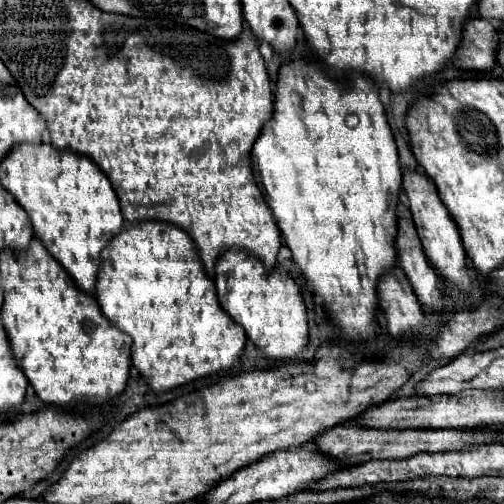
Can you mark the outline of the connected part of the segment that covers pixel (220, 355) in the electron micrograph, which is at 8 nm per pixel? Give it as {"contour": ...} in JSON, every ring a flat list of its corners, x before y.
{"contour":[[165,221,125,223,123,231,113,237,101,257,103,267,97,275,95,299,111,325,133,337,133,365,157,395,239,365,247,341,245,331,221,309,215,295,215,283,207,277,203,263,195,253,195,245,185,231]]}

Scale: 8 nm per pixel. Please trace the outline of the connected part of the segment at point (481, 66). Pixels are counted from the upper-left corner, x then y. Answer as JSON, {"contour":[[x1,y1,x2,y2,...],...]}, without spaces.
{"contour":[[469,19,453,63,465,71,491,71,497,63,499,31,487,19]]}

